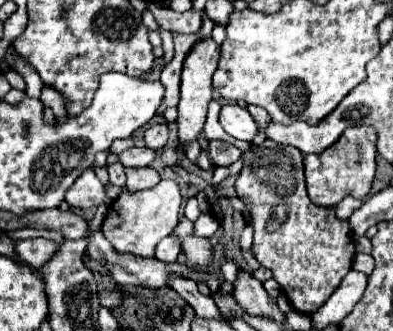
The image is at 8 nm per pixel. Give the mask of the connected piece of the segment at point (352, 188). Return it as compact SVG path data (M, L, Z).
M370 125L346 129L342 137L320 155L304 155L306 187L312 203L322 207L338 205L346 195L366 199L376 173L376 133Z

